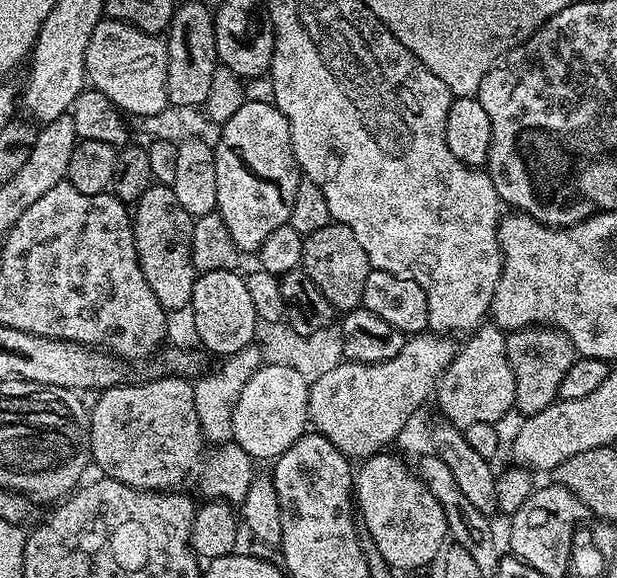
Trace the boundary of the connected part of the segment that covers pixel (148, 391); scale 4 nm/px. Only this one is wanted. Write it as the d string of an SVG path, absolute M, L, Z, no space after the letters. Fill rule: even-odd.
M180 375L150 377L147 383L127 382L108 387L95 401L90 413L90 458L107 479L115 479L138 491L173 491L185 488L185 483L195 483L203 500L221 499L231 505L240 505L248 493L256 474L255 460L244 449L231 441L207 449L204 446L200 417L196 413L194 385Z

